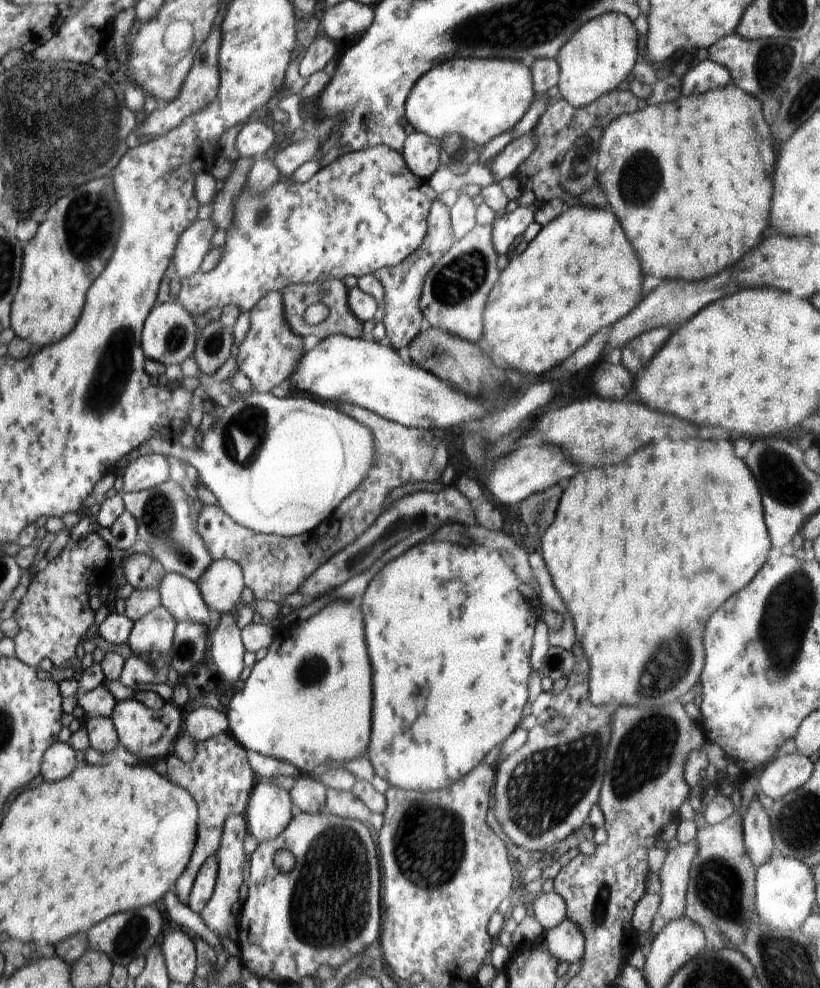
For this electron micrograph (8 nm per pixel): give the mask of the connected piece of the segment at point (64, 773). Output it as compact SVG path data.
M56 741L44 752L39 780L55 783L69 777L78 766L75 750L64 741Z

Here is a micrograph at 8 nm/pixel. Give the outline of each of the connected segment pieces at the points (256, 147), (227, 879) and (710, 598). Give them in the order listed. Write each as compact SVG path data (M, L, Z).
M260 121L250 122L240 130L235 147L240 157L264 156L280 134L278 128L271 129Z
M234 813L228 816L224 824L224 834L222 835L221 850L217 852L217 860L220 862L220 870L217 874L216 890L204 907L201 917L206 926L215 934L224 934L228 930L228 920L230 920L230 908L238 901L240 888L244 884L244 864L246 864L246 854L244 854L244 838L249 828L246 828L246 821L241 814Z
M686 440L674 444L656 444L642 448L632 458L624 460L620 466L600 466L590 472L578 472L568 480L568 488L560 498L556 522L548 528L548 534L542 538L542 558L552 574L554 586L562 596L568 612L572 615L575 628L575 640L580 642L582 650L586 653L589 662L589 699L592 704L616 707L628 705L629 707L657 707L663 704L678 701L678 697L692 690L702 672L705 648L702 634L706 620L712 612L716 612L722 603L742 590L758 571L764 566L768 557L773 555L773 546L765 525L765 518L761 503L759 486L752 478L744 460L736 458L734 448L726 440Z

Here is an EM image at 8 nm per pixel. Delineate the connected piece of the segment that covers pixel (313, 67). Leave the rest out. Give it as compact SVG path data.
M316 36L303 48L302 58L299 62L299 73L308 78L310 75L322 71L324 66L336 54L336 46L330 38Z

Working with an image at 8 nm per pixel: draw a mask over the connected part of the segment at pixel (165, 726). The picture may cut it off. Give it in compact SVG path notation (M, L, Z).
M134 698L118 701L110 718L121 745L141 759L142 763L154 765L157 761L174 755L174 743L182 732L182 714L172 700L165 701L160 709L151 709Z

